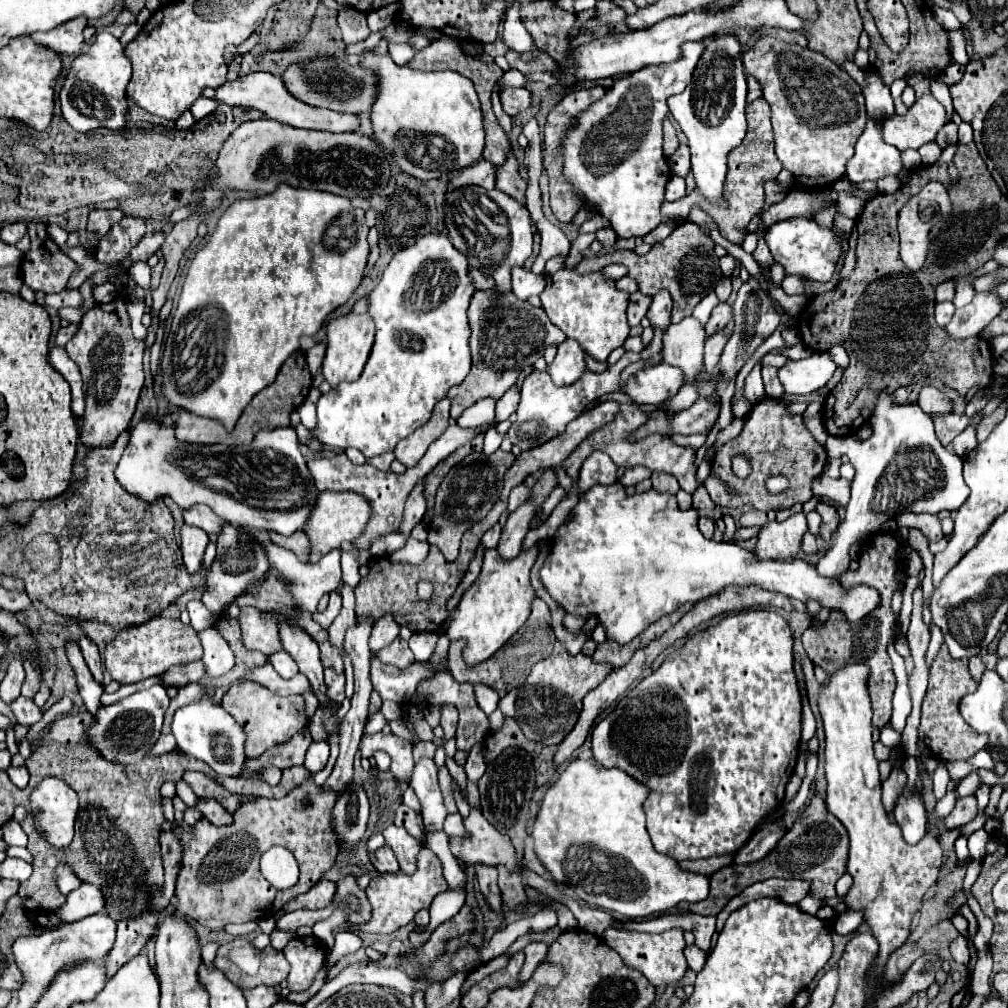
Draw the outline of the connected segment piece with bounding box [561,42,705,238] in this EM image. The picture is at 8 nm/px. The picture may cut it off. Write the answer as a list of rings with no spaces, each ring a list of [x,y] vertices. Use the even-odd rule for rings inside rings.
[[[687,42],[681,50],[683,56],[677,62],[645,66],[617,80],[601,100],[593,102],[565,130],[561,144],[563,178],[571,184],[573,194],[581,196],[585,204],[595,206],[597,214],[613,224],[621,238],[647,236],[661,222],[659,206],[671,178],[669,162],[663,154],[663,120],[669,112],[667,98],[681,94],[691,82],[705,46],[703,42]]]

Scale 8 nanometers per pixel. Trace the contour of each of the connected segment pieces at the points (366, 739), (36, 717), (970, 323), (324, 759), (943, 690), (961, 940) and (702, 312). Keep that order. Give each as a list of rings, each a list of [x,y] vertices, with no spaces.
[[[381,732],[373,736],[363,736],[361,740],[361,756],[371,758],[373,750],[385,750],[391,756],[391,772],[397,780],[409,780],[411,768],[413,768],[413,754],[411,744],[405,740],[399,740],[397,736],[383,736]]]
[[[19,696],[15,702],[11,702],[11,712],[15,714],[17,724],[27,726],[27,728],[43,718],[43,710],[33,700],[23,698],[23,696]]]
[[[993,292],[975,294],[973,302],[965,308],[959,308],[953,314],[953,320],[945,326],[951,340],[965,340],[979,336],[979,332],[1003,310],[1003,302]]]
[[[326,741],[312,742],[305,755],[304,767],[315,774],[325,768],[330,756],[330,746]]]
[[[943,644],[929,670],[929,688],[923,698],[923,714],[919,726],[919,740],[925,742],[935,758],[941,758],[945,762],[965,760],[987,746],[987,738],[979,736],[973,728],[969,728],[969,724],[959,714],[959,700],[975,688],[977,682],[967,670],[967,660],[953,660],[947,652],[947,646]]]
[[[957,936],[950,945],[950,952],[953,960],[959,964],[967,964],[969,962],[968,940],[965,936]]]
[[[709,294],[709,296],[705,296],[697,306],[695,306],[695,310],[693,310],[693,316],[701,322],[701,326],[705,326],[705,322],[709,320],[709,314],[711,314],[711,310],[715,308],[719,304],[719,300],[717,300],[717,296],[715,294]]]

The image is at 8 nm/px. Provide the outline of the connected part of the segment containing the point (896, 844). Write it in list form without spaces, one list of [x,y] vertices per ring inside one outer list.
[[[847,664],[841,670],[835,670],[819,690],[819,710],[825,726],[827,808],[843,822],[851,840],[847,872],[855,882],[845,896],[845,904],[851,910],[865,910],[865,920],[879,940],[879,954],[869,972],[869,980],[875,984],[885,966],[885,958],[907,940],[909,922],[913,920],[913,914],[921,910],[923,894],[937,882],[941,846],[935,838],[929,838],[929,834],[917,846],[905,844],[899,826],[889,822],[881,806],[881,782],[877,760],[873,756],[873,712],[867,680],[867,664]]]

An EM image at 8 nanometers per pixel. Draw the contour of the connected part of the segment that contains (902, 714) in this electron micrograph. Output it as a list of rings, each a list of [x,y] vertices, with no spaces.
[[[893,639],[889,642],[889,648],[887,649],[896,678],[896,688],[892,698],[893,712],[890,723],[895,731],[901,733],[905,728],[907,717],[911,712],[912,703],[908,686],[909,680],[905,667],[903,666],[904,662],[895,650],[894,644],[895,640]]]

